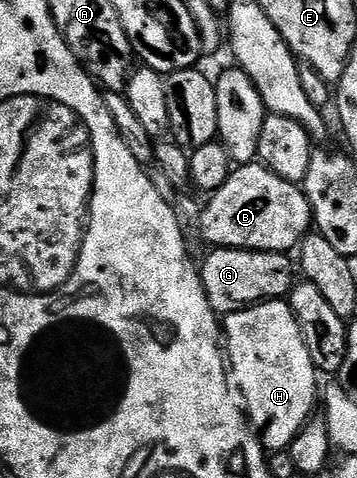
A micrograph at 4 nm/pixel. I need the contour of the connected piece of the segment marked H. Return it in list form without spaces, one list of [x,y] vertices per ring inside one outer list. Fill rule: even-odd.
[[[285,299],[263,300],[261,304],[252,304],[225,317],[224,346],[228,348],[226,356],[233,383],[235,380],[238,386],[237,395],[244,405],[251,429],[261,439],[263,449],[267,453],[289,449],[290,440],[296,438],[306,421],[315,415],[314,403],[320,400],[320,373],[308,354],[308,346],[304,346],[300,326],[289,303]]]

